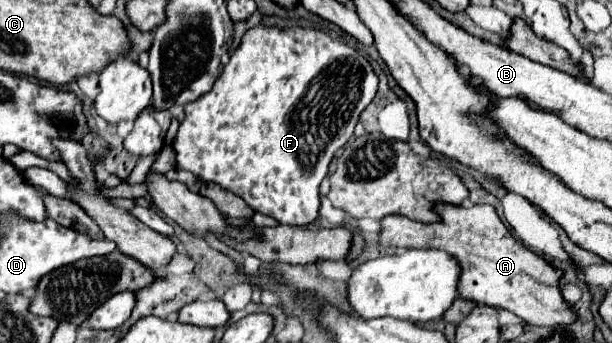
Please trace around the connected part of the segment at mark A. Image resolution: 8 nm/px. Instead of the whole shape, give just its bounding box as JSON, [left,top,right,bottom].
[382,204,576,326]

